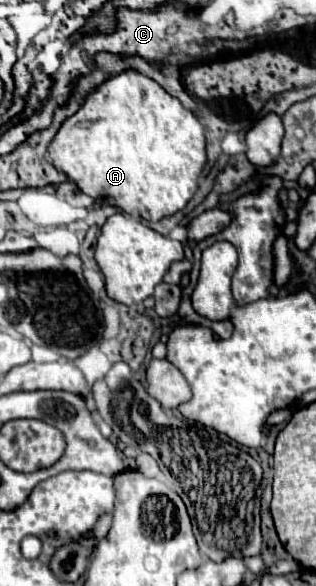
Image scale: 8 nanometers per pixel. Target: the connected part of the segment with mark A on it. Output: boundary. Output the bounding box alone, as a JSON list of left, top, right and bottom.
[50,71,206,221]

